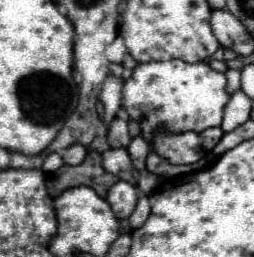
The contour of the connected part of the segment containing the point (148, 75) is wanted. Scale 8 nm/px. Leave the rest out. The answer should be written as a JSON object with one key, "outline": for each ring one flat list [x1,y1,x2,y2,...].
{"outline":[[167,60,137,64,133,76,123,86,123,108,129,118,141,126,141,136,149,144,153,142,153,132,157,128,163,128,169,134,183,134,189,130,203,132,221,126,223,108,229,98,231,94,227,92,225,74,211,70,207,62,187,64,183,60]]}

